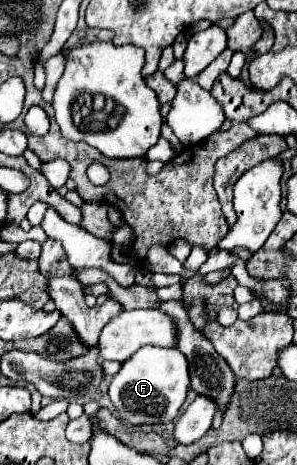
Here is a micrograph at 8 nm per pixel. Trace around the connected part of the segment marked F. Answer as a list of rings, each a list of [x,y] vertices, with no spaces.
[[[141,347],[133,357],[129,357],[129,361],[121,365],[121,371],[113,377],[109,385],[109,397],[115,403],[119,417],[131,425],[155,425],[177,419],[187,391],[187,359],[179,349],[165,347]]]

